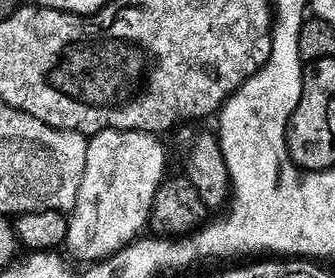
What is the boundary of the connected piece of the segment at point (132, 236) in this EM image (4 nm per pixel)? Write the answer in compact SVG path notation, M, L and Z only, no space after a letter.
M104 130L100 134L89 137L88 166L78 195L78 207L69 217L70 229L66 235L68 248L71 248L80 259L86 260L82 262L108 260L120 249L135 243L147 231L156 190L160 190L162 181L168 176L166 148L158 140L161 139L149 132L121 132L120 130Z

